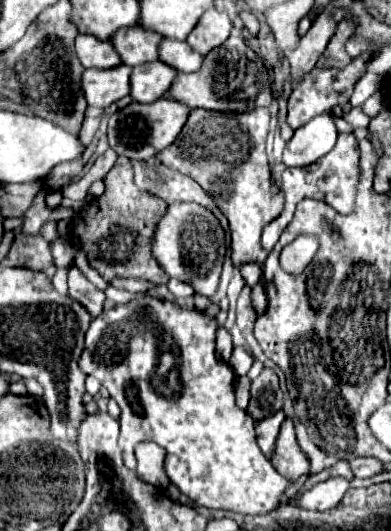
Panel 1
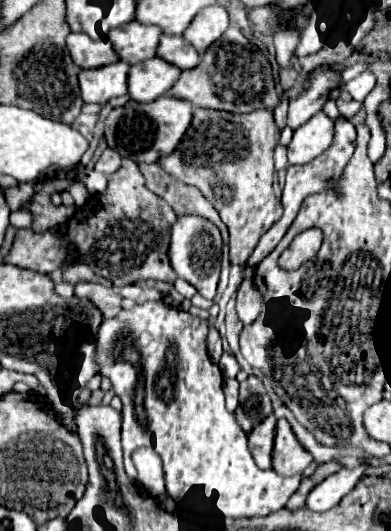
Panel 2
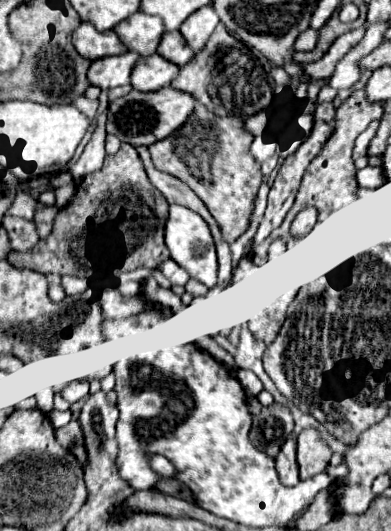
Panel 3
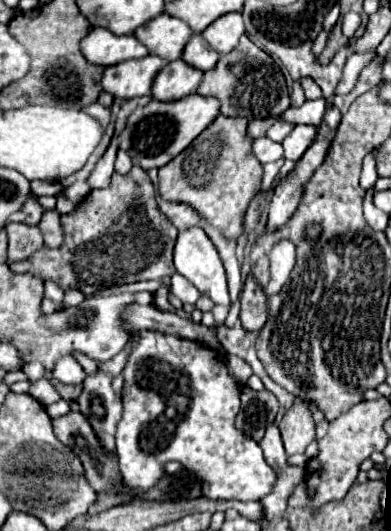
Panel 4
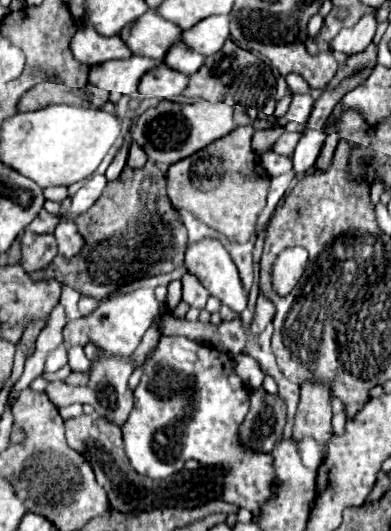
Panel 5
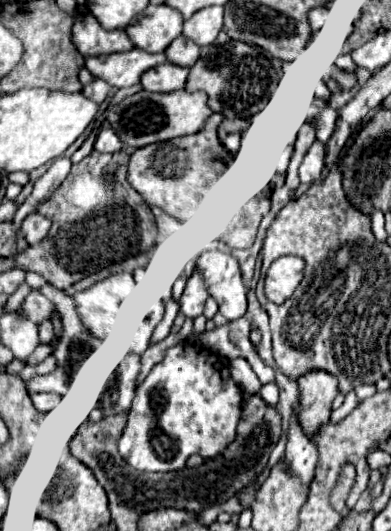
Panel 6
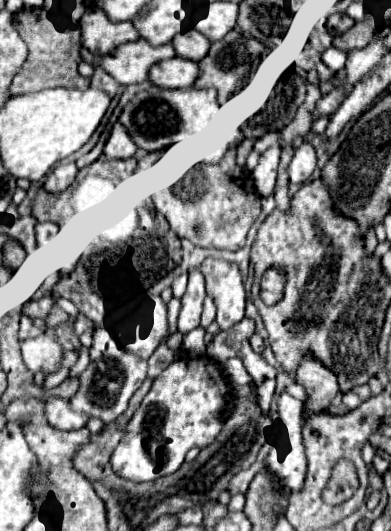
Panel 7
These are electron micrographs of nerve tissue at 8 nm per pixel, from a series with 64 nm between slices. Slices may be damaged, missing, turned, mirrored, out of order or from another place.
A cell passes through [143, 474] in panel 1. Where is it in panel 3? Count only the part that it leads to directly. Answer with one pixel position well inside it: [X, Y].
[165, 469]

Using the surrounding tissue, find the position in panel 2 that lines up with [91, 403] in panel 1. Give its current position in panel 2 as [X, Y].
[95, 402]

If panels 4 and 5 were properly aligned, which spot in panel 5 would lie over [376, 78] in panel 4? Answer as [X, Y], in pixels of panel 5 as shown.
[368, 71]

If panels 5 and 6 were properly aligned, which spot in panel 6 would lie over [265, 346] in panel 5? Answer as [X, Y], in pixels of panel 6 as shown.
[262, 348]

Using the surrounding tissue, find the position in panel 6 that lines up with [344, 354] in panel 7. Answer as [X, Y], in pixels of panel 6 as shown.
[349, 350]

